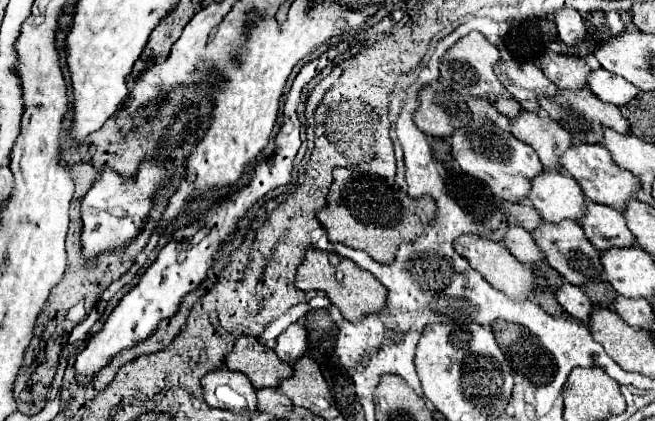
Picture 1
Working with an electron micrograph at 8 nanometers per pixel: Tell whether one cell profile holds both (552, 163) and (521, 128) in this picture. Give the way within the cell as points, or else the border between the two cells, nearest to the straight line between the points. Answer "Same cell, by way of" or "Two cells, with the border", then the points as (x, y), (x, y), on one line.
Same cell, by way of (545, 138)

